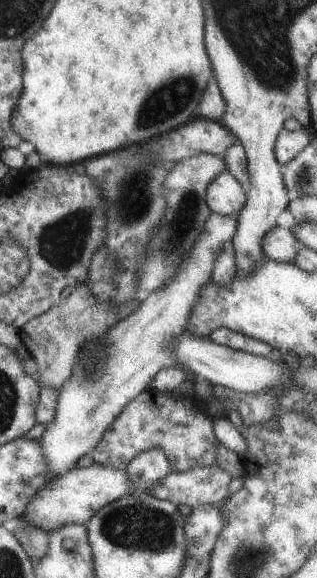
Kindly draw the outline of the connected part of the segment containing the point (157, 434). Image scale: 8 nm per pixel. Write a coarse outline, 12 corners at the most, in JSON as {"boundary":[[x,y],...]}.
{"boundary":[[150,387],[89,452],[125,471],[162,449],[171,471],[215,463],[211,417],[198,396]]}

